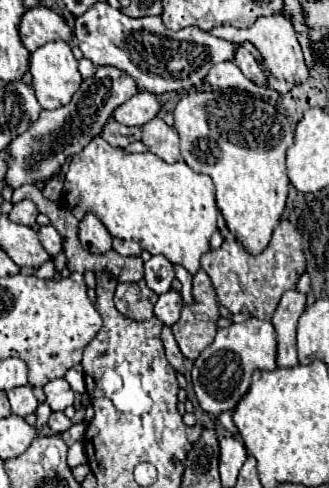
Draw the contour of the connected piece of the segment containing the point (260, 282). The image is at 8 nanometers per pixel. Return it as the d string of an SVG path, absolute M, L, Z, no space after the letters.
M281 219L273 229L269 245L259 255L249 253L237 239L225 239L219 249L201 257L201 267L211 277L221 305L231 313L251 313L257 319L271 319L281 295L287 289L293 289L305 271L303 237L293 223Z

